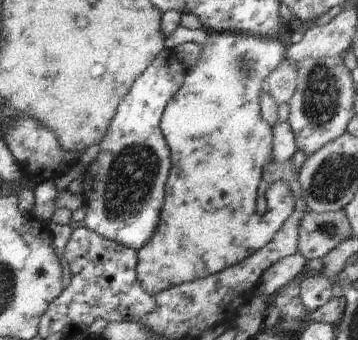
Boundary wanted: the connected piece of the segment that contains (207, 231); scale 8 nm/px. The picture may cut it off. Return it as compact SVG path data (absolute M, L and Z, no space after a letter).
M209 33L200 60L185 74L180 90L166 104L160 128L171 152L169 172L160 222L154 236L137 250L136 276L149 294L168 287L206 278L238 264L266 246L284 220L262 218L257 212L257 190L263 168L276 161L273 155L273 127L261 115L259 96L265 78L279 66L285 48L274 37L244 33Z

